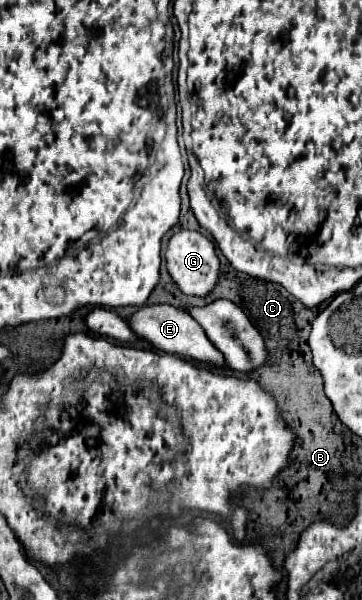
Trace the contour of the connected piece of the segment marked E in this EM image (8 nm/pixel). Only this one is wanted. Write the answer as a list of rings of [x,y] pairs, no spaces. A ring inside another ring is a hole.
[[[170,304],[142,306],[132,316],[128,316],[126,322],[132,328],[132,332],[136,332],[136,336],[140,336],[142,340],[148,340],[158,350],[178,354],[182,358],[192,358],[198,362],[212,362],[216,366],[224,366],[224,356],[208,340],[204,328],[188,312],[184,312],[180,308],[174,308]]]

